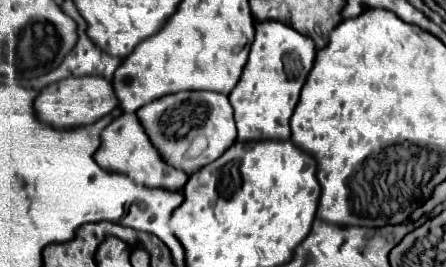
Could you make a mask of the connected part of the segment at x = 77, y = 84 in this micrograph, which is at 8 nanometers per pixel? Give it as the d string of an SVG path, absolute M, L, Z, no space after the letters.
M84 76L84 78L64 78L40 90L34 100L34 114L36 118L52 128L74 128L86 126L102 116L106 116L112 108L118 106L118 100L112 92L112 84L100 76Z

